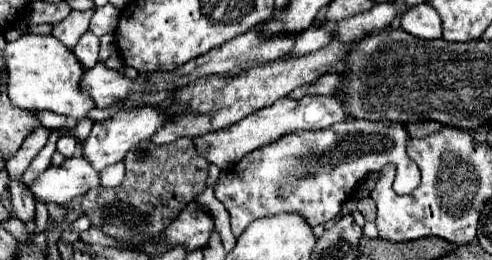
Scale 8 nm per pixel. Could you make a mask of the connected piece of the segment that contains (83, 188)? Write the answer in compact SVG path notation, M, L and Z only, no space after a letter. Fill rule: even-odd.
M74 156L66 158L60 166L50 166L26 188L32 194L34 202L66 204L76 196L84 196L98 184L98 172L82 156Z

